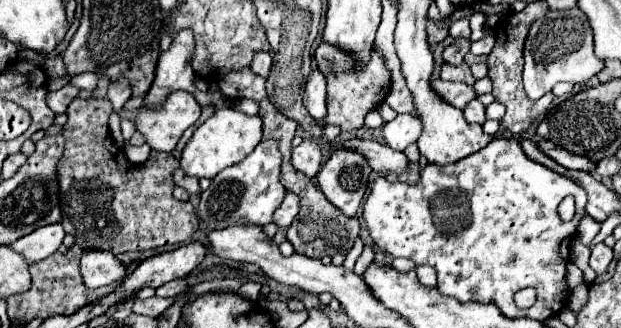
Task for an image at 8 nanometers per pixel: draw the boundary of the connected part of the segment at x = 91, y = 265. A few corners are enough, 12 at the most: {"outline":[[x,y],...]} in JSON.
{"outline":[[84,251],[86,287],[122,281],[126,267],[114,253]]}

